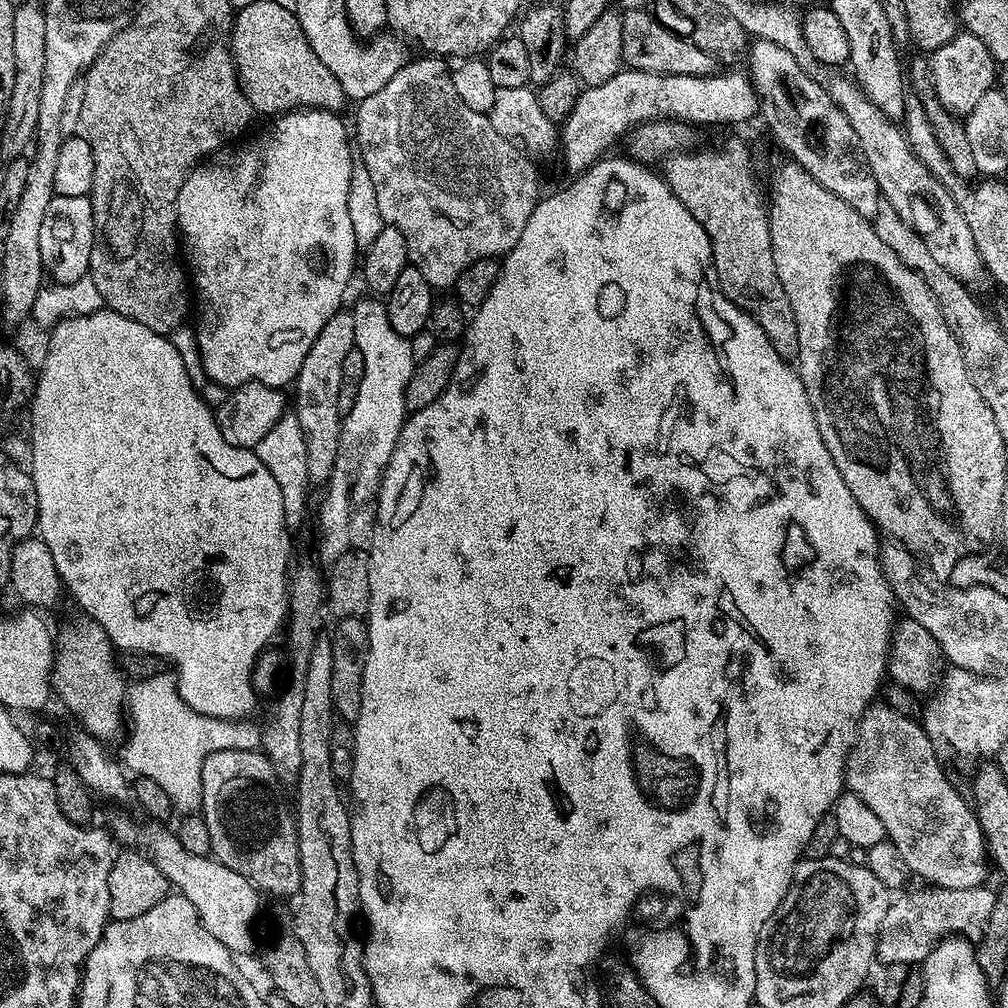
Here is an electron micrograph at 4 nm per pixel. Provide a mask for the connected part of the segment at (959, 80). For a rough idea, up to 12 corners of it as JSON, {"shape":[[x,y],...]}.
{"shape":[[974,34],[931,53],[932,85],[967,117],[998,80],[998,65]]}

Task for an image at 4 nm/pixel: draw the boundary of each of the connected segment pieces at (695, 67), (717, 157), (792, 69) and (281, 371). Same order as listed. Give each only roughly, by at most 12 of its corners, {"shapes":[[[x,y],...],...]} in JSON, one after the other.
{"shapes":[[[651,11],[622,15],[629,69],[711,76],[718,61]],[[740,140],[673,152],[672,193],[710,238],[726,299],[780,356],[798,322]],[[753,39],[746,75],[772,136],[873,219],[881,186],[823,83]],[[337,113],[178,190],[198,363],[287,389],[358,264]]]}

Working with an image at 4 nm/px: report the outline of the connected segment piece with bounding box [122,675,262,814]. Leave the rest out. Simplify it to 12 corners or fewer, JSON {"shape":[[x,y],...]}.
{"shape":[[171,675],[126,692],[127,771],[158,782],[177,813],[202,798],[218,750],[259,749],[244,720],[198,714]]}

